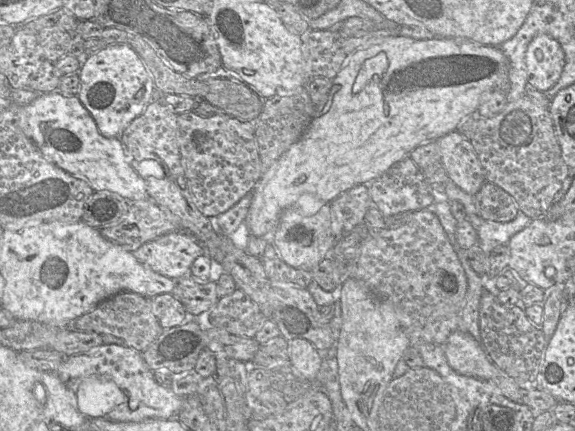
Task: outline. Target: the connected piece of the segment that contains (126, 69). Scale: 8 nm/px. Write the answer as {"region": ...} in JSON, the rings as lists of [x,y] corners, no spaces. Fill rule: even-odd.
{"region":[[[113,44],[86,57],[79,70],[78,99],[94,119],[102,136],[118,138],[130,122],[163,95],[157,93],[153,79],[139,55],[127,44]]]}

